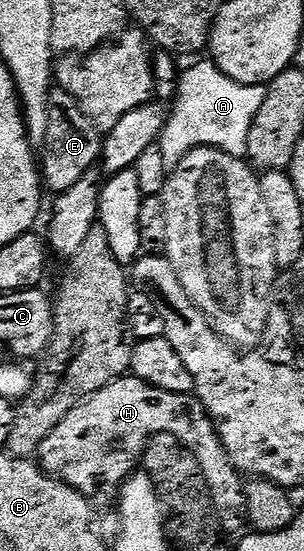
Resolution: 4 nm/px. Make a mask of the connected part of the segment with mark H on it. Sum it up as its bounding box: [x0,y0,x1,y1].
[37,374,249,534]

